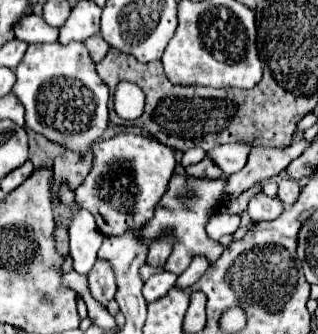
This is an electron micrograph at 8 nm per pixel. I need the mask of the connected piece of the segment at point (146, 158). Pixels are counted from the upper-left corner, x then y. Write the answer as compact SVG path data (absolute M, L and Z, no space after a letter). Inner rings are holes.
M118 134L114 138L96 142L92 146L92 154L94 154L94 164L92 164L86 180L76 188L76 202L82 208L86 208L88 212L92 212L92 216L96 218L96 226L104 236L122 236L130 230L142 228L154 216L154 208L160 202L160 198L164 196L166 184L170 182L170 178L174 174L176 158L174 158L172 150L166 148L164 144L160 144L158 140L150 140L144 136L134 136L134 134ZM128 164L130 164L130 172L132 172L132 182L136 186L130 186Z

